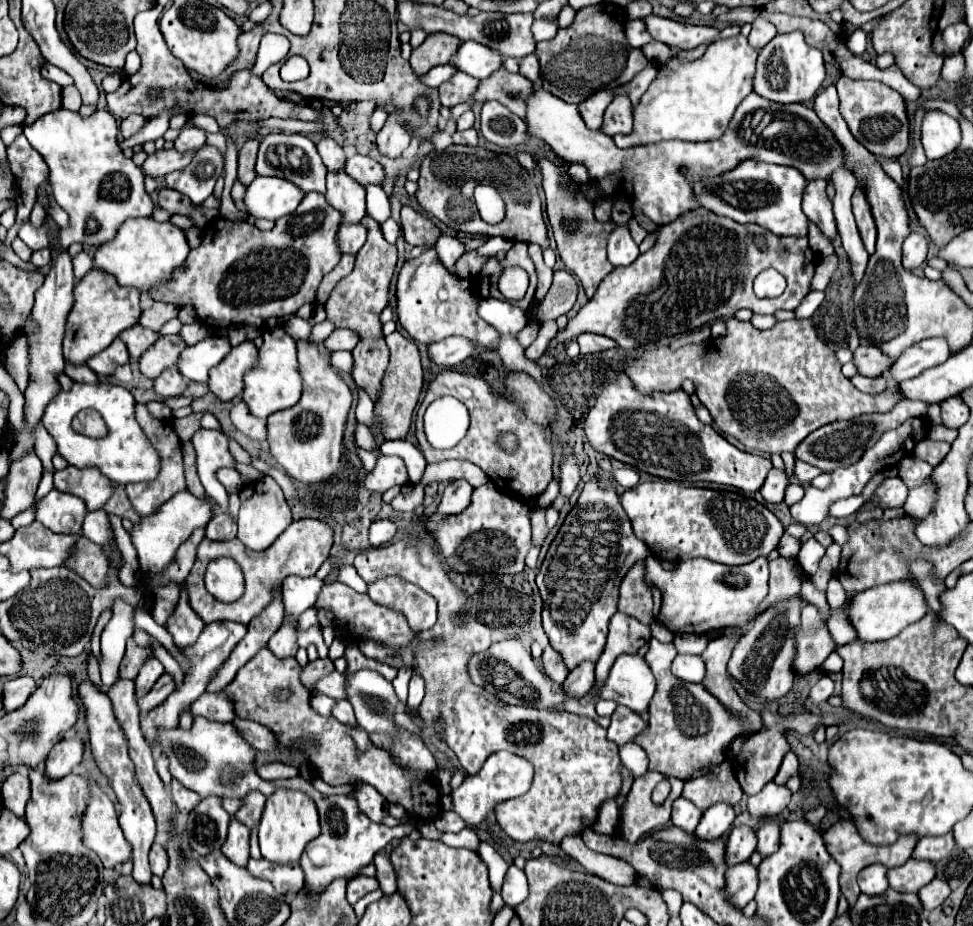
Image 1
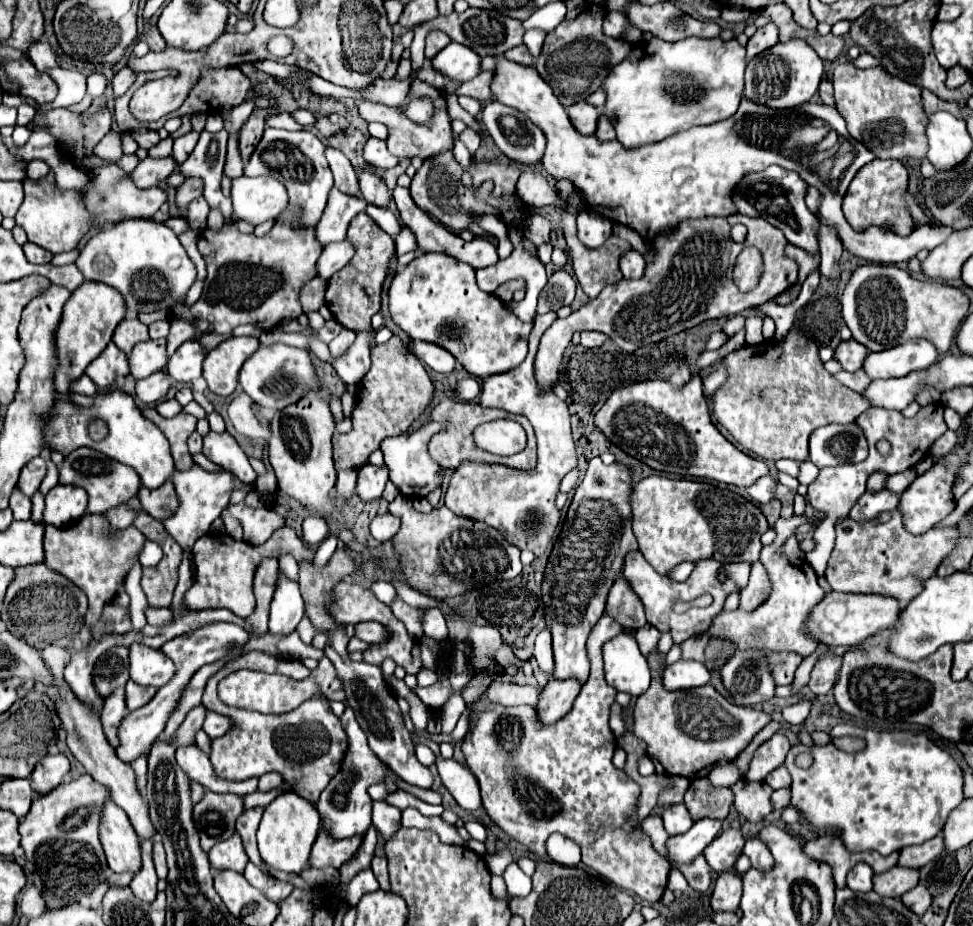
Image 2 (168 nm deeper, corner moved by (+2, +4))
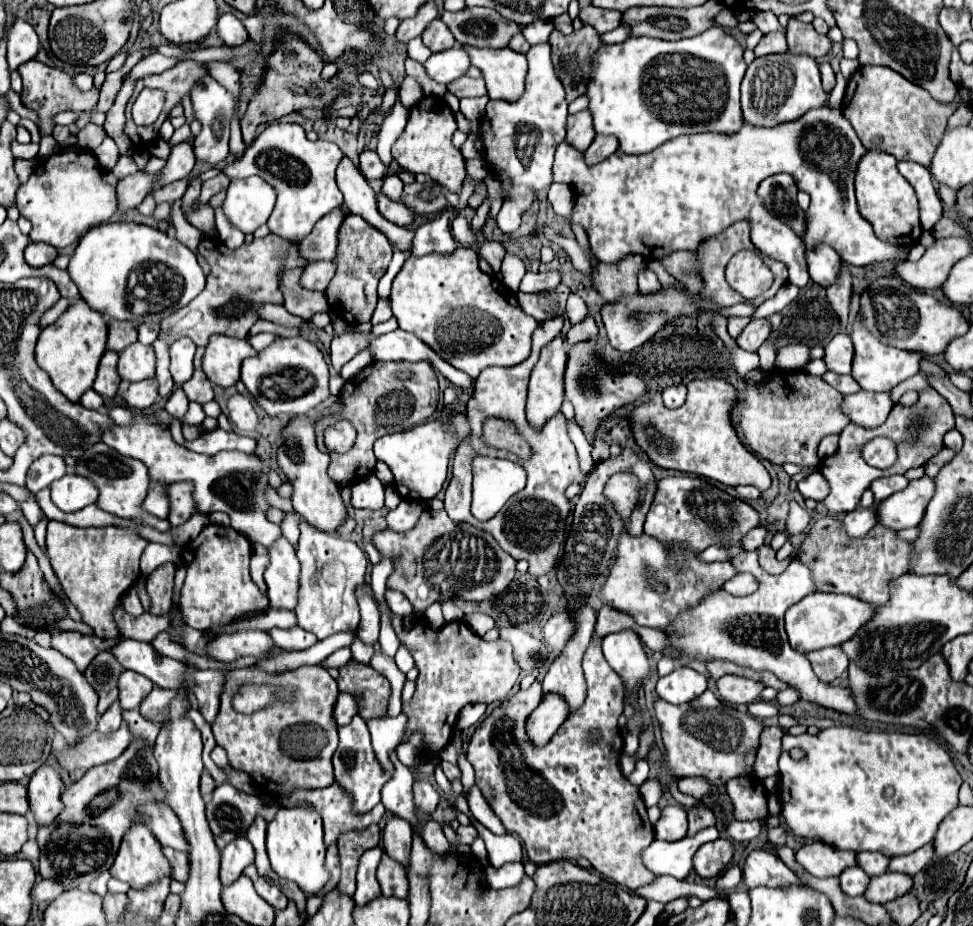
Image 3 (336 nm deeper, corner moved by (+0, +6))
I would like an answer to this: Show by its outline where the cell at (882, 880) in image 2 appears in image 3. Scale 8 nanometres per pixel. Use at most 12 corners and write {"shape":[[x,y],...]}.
{"shape":[[898,872],[870,878],[864,898],[886,904],[912,888],[912,878]]}

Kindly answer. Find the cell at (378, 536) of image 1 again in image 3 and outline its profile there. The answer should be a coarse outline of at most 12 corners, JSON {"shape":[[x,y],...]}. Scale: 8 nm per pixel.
{"shape":[[402,500],[386,516],[388,528],[406,532],[424,512],[422,502]]}

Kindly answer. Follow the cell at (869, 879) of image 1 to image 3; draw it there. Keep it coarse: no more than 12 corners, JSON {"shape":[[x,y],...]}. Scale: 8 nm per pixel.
{"shape":[[858,866],[840,874],[848,896],[862,896],[870,878]]}

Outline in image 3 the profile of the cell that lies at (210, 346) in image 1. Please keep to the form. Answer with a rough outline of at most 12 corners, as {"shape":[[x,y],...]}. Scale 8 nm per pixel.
{"shape":[[190,338],[170,346],[170,374],[176,384],[192,376],[196,346]]}

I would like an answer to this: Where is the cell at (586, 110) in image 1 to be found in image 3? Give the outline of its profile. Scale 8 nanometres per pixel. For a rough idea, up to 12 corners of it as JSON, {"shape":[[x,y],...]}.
{"shape":[[588,110],[568,116],[566,142],[584,152],[594,132]]}

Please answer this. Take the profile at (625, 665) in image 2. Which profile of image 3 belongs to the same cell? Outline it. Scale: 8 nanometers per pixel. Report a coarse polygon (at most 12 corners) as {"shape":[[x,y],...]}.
{"shape":[[632,628],[602,640],[606,662],[634,696],[648,656]]}

